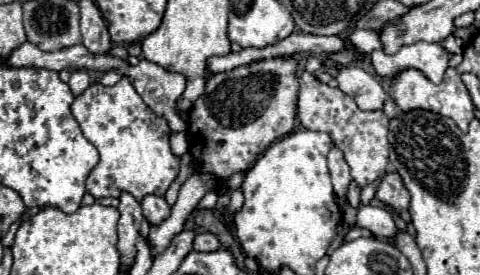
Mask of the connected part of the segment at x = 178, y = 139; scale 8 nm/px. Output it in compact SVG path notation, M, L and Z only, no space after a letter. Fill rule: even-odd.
M176 132L170 135L170 147L176 156L181 157L188 151L189 140L186 132Z

